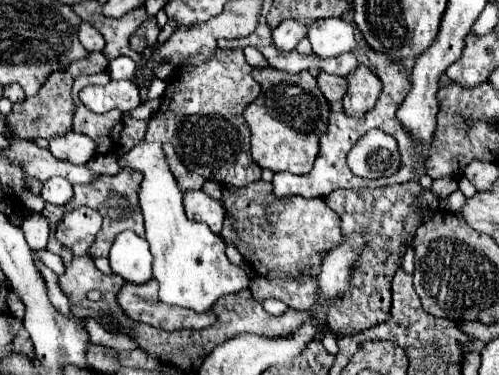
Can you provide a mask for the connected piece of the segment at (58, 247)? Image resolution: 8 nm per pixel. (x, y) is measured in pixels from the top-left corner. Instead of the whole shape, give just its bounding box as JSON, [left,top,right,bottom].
[42,169,144,265]

